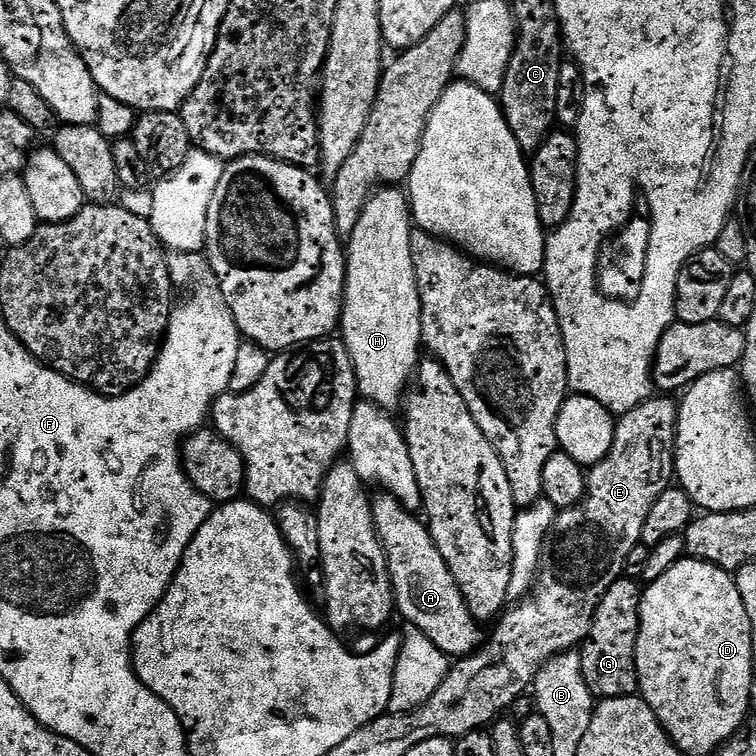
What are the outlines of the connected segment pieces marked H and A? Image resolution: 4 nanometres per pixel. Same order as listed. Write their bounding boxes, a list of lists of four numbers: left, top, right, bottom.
[[338,186,422,410],[371,494,481,658]]

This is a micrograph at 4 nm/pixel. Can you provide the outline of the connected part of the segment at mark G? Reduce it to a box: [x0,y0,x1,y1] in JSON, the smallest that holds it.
[579,578,642,700]

